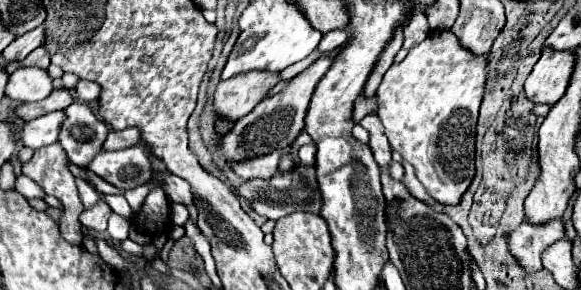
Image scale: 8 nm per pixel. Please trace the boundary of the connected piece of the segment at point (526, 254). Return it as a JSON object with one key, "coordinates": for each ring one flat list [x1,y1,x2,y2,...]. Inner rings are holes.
{"coordinates":[[553,219,545,225,529,225,521,223,507,239,509,253,515,257,519,267,527,273,541,269,541,253,565,235,565,227,561,219]]}

